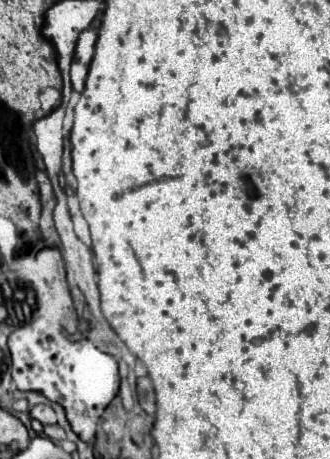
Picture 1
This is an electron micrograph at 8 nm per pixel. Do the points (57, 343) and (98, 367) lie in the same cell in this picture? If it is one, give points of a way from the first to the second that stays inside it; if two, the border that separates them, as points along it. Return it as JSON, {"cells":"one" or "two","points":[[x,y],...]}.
{"cells":"one","points":[[77,358]]}

